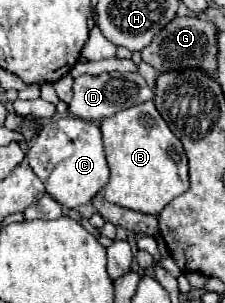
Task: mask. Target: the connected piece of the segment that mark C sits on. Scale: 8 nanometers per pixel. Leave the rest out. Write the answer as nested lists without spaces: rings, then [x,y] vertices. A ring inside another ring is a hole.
[[[53,117],[43,125],[33,147],[27,153],[33,173],[45,183],[45,191],[55,197],[65,209],[75,209],[89,203],[109,181],[109,167],[103,153],[101,129],[93,121],[79,117]]]

